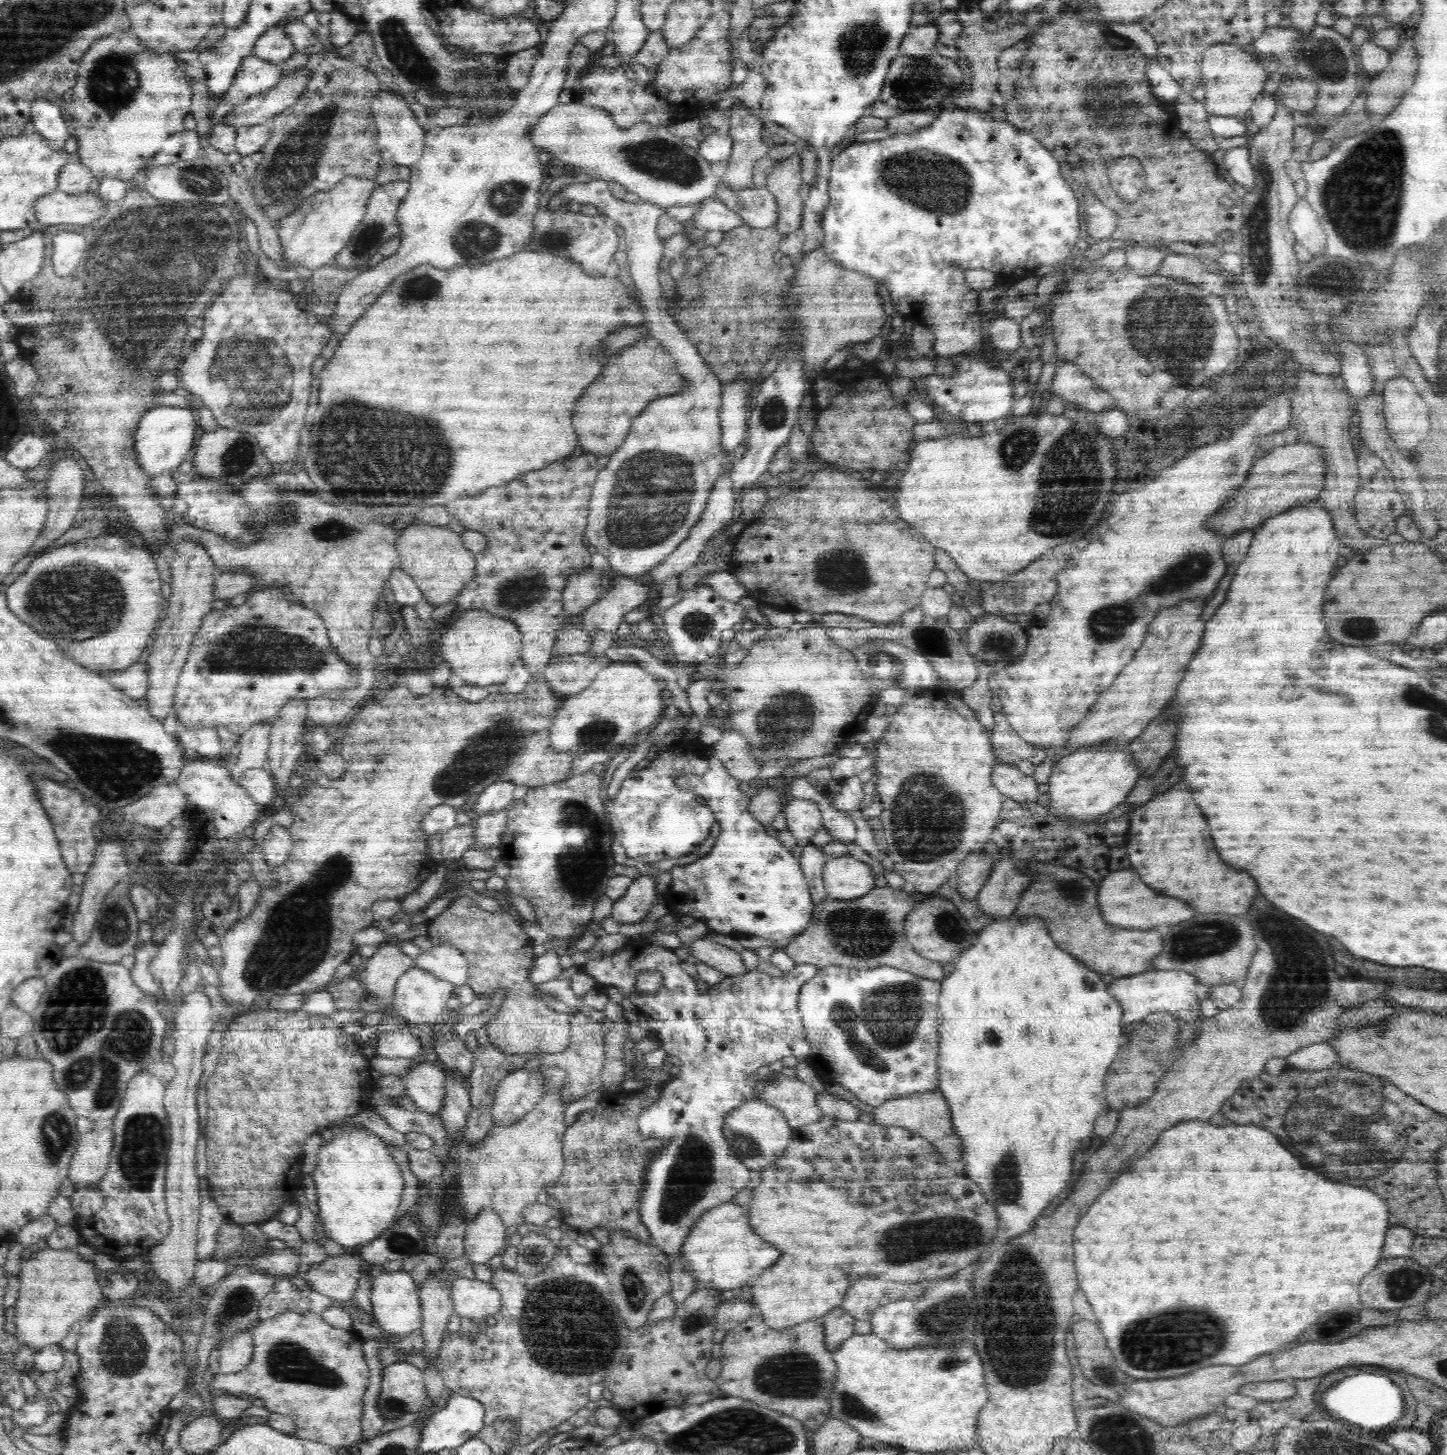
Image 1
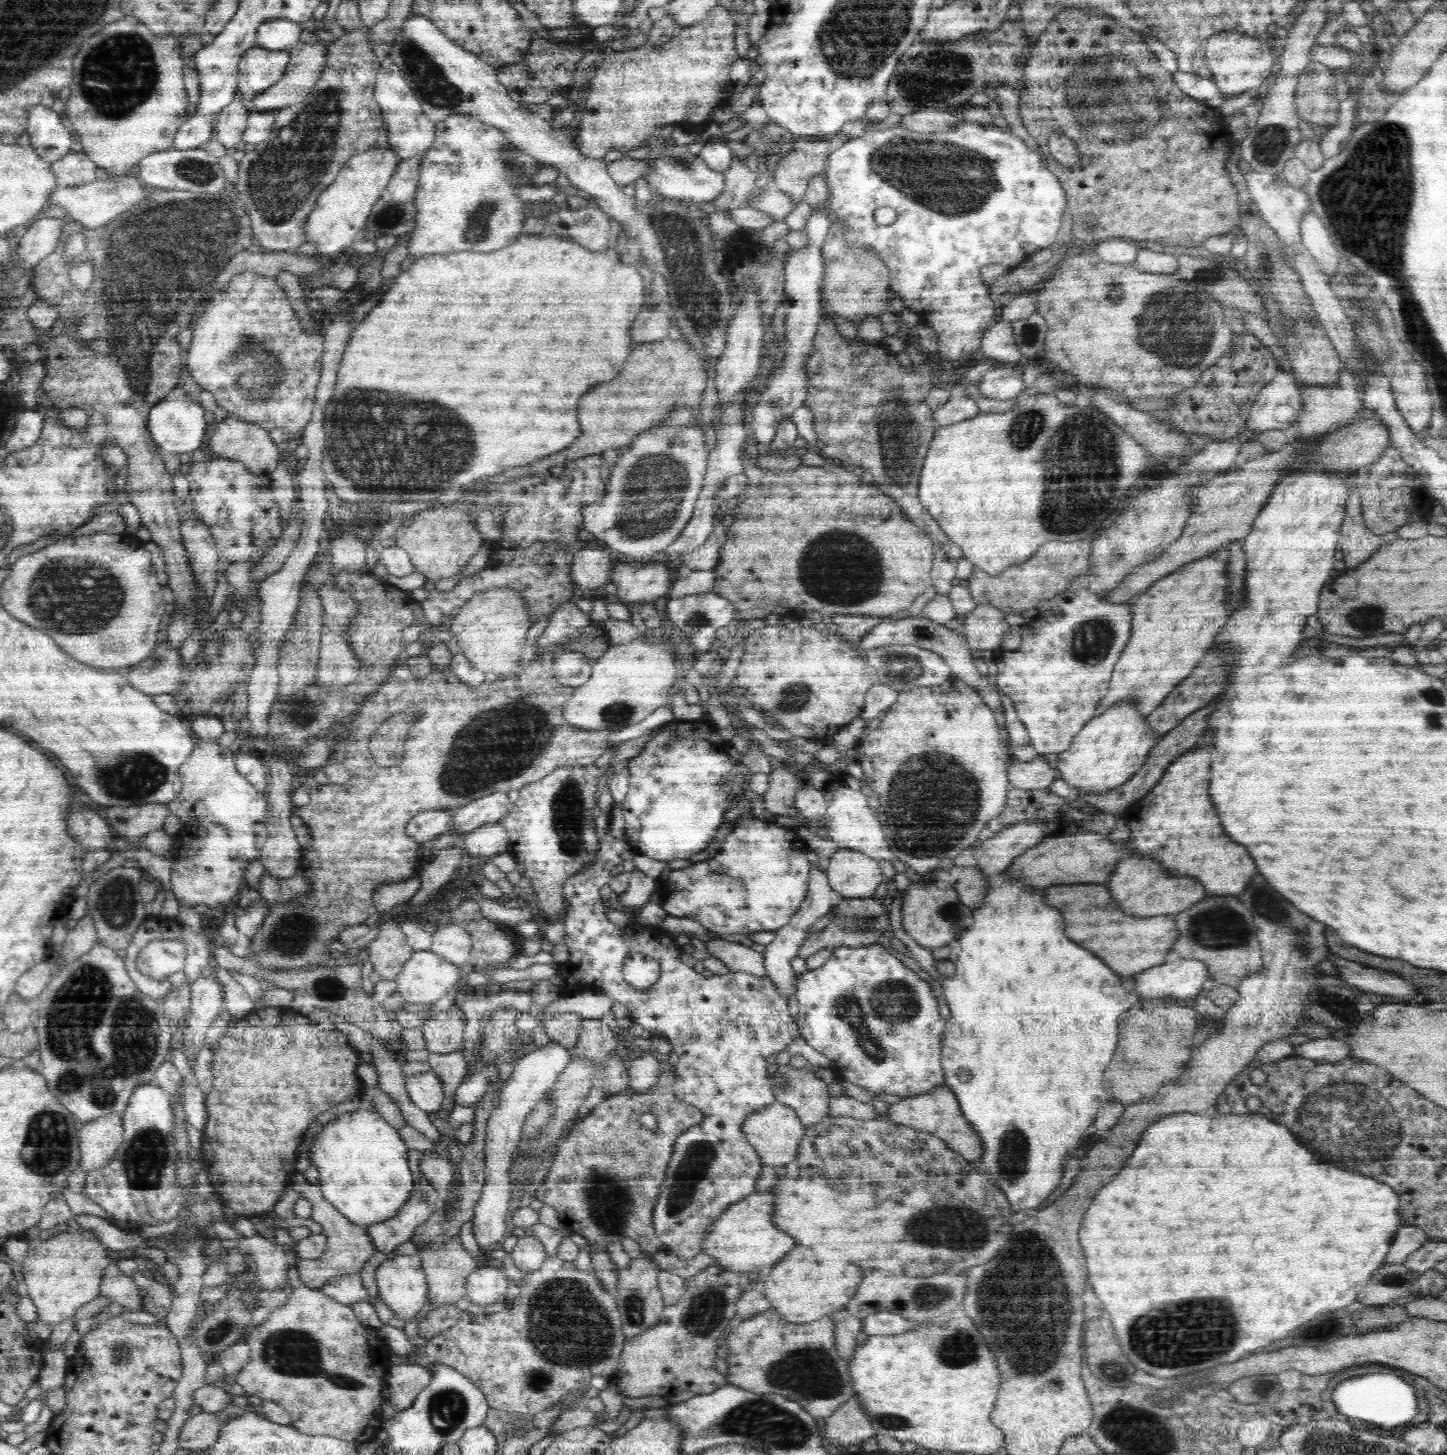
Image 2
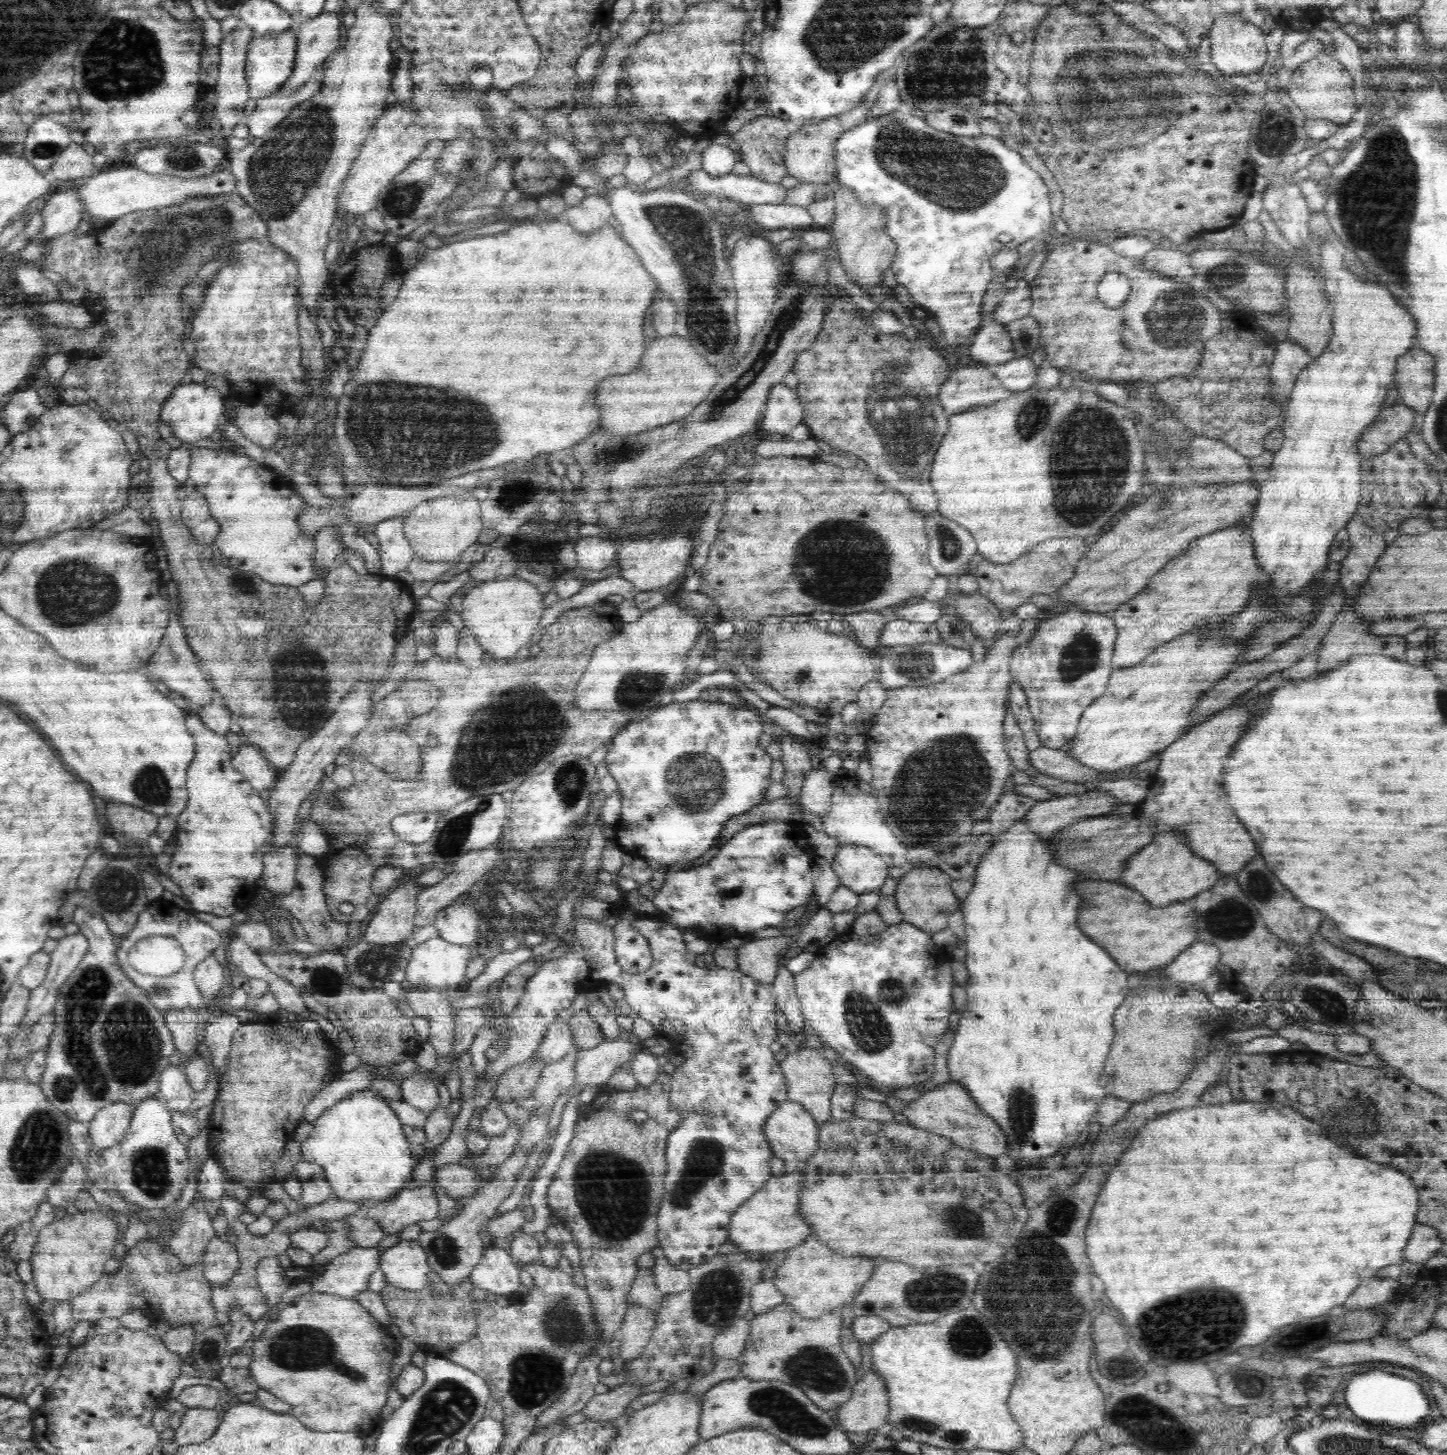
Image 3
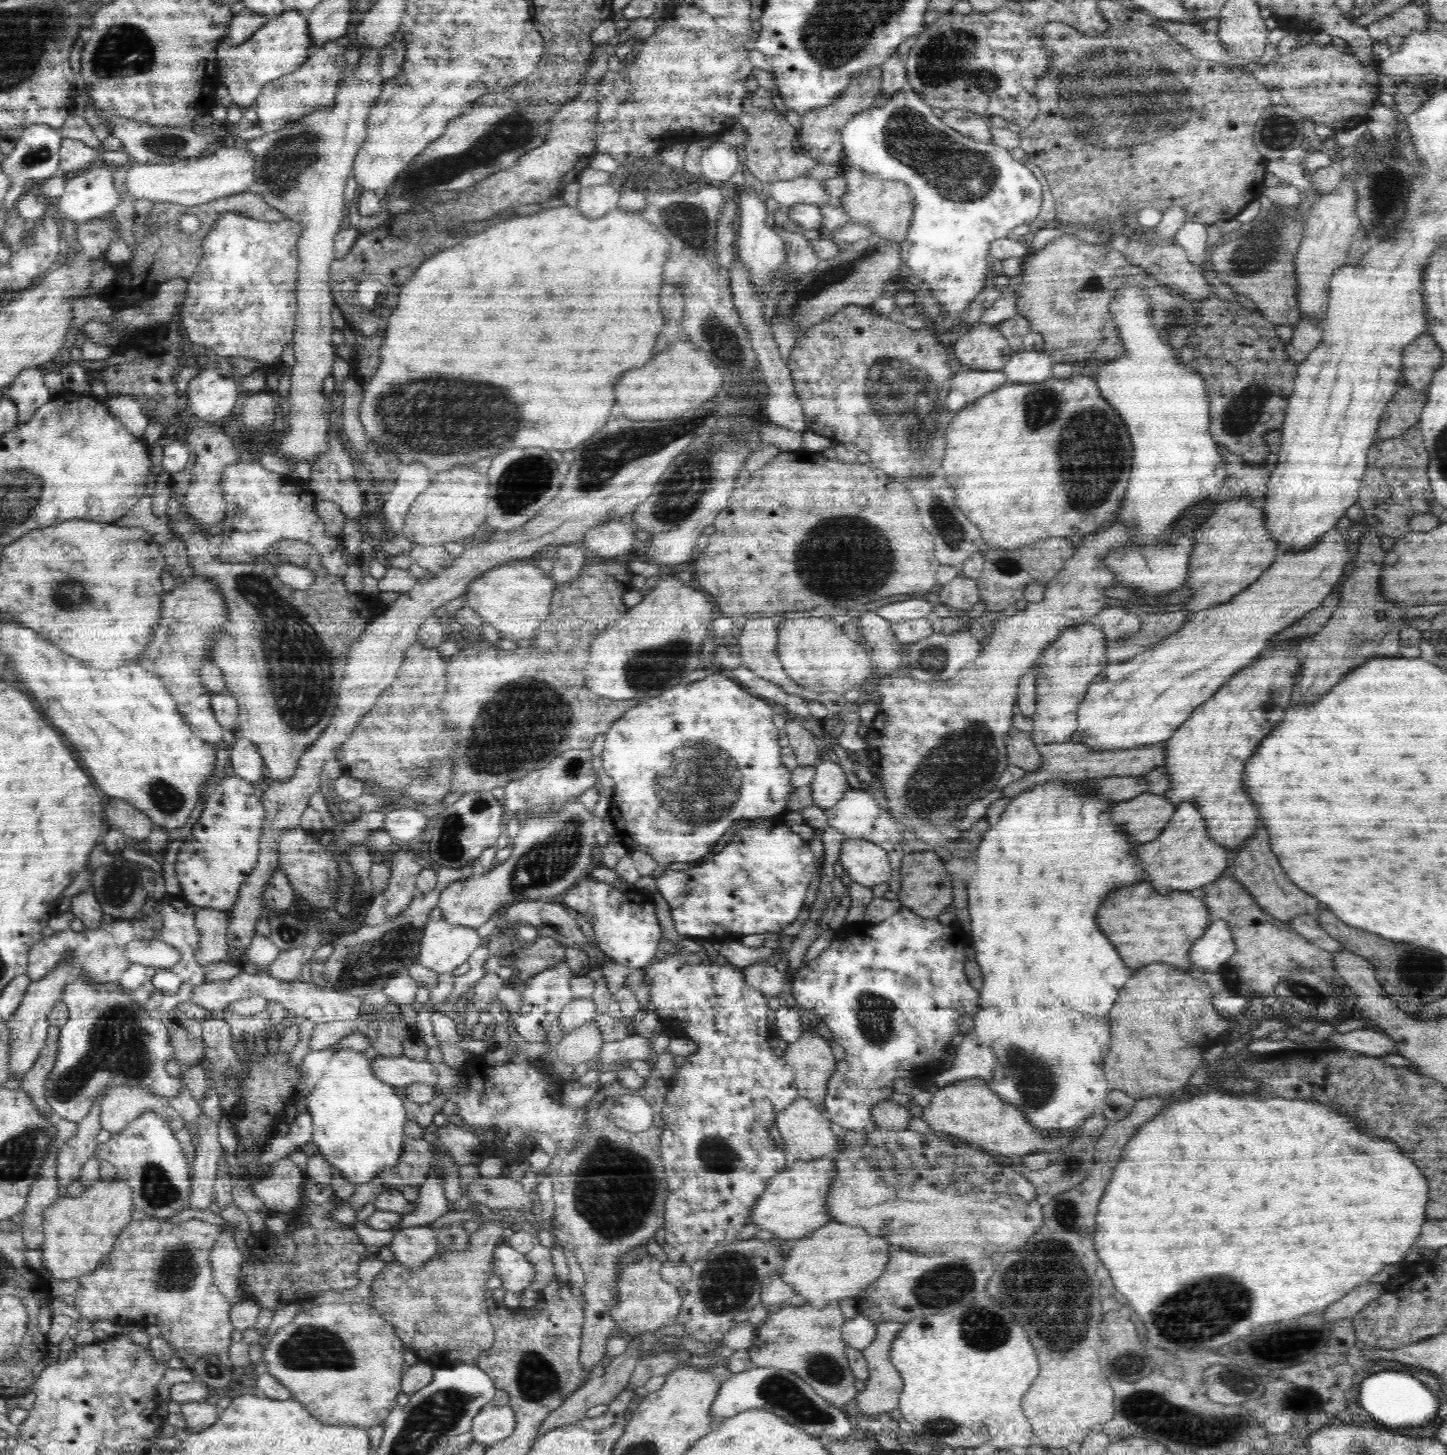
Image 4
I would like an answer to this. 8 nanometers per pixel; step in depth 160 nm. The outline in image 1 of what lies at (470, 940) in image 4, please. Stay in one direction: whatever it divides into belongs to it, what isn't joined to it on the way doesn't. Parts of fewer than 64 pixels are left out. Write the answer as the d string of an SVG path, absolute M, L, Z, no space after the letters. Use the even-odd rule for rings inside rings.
M412 967L400 976L395 987L394 1008L390 1013L402 1018L408 1027L436 1025L455 986Z

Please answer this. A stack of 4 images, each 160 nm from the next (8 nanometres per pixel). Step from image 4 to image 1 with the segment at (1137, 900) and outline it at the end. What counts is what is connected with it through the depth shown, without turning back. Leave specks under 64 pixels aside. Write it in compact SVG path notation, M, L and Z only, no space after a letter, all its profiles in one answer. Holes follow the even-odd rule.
M1030 863L1027 874L1031 876L1031 883L1023 890L1021 900L1012 913L1013 917L1046 920L1052 940L1060 944L1064 952L1080 960L1082 965L1096 970L1096 973L1108 975L1112 972L1111 975L1116 978L1144 973L1152 966L1152 960L1164 949L1162 928L1114 928L1114 925L1104 922L1098 906L1099 890L1082 871L1055 864Z

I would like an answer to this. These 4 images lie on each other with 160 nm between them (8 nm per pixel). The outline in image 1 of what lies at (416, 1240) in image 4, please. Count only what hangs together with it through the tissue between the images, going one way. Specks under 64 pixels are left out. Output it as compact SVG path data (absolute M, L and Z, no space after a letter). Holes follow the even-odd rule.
M403 1270L385 1273L384 1271L374 1278L370 1291L370 1300L373 1308L373 1320L377 1326L392 1336L404 1336L412 1330L421 1328L421 1302L419 1287L411 1277L410 1272Z

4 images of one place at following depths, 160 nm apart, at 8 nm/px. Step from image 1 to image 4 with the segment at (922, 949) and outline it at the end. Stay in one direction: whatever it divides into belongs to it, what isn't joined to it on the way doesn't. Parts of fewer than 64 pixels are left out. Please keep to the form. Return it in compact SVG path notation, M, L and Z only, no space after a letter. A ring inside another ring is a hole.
M917 851L905 854L898 871L901 879L897 899L902 907L910 909L916 916L937 918L953 904L951 875L935 852Z

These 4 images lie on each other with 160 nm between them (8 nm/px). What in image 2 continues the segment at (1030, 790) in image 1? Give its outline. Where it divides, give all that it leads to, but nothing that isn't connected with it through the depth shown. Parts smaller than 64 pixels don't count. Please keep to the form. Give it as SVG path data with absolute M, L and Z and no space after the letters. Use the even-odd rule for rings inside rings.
M1039 755L1030 762L1012 760L1007 770L1007 777L1013 788L1047 790L1052 782L1059 778L1059 772L1049 764L1044 755Z

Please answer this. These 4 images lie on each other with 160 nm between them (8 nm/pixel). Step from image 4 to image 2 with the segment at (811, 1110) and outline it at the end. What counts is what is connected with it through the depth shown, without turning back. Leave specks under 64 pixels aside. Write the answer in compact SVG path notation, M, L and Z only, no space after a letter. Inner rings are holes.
M774 1102L760 1111L753 1112L743 1120L743 1133L746 1140L755 1148L764 1165L787 1165L798 1154L799 1142L803 1139L805 1128L797 1112L779 1102Z

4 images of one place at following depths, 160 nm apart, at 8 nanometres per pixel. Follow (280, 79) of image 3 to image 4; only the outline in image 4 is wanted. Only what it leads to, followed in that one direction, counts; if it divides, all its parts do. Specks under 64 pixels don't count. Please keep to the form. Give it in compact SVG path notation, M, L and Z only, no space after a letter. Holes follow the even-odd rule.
M285 11L278 17L264 24L244 44L229 45L225 40L218 43L218 80L228 89L229 102L238 105L242 112L254 108L259 92L272 80L282 78L296 71L314 51L310 31L308 31L307 14L298 11Z

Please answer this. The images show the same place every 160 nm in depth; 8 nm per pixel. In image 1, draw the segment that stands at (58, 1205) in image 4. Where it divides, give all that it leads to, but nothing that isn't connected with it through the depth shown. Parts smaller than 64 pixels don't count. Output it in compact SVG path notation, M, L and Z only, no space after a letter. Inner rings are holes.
M48 1247L43 1250L32 1250L21 1264L18 1273L20 1289L13 1306L16 1325L16 1333L13 1335L22 1346L28 1347L33 1353L52 1344L56 1345L64 1340L74 1322L87 1319L100 1306L98 1303L104 1298L97 1272L94 1263L82 1259L76 1250L52 1250Z

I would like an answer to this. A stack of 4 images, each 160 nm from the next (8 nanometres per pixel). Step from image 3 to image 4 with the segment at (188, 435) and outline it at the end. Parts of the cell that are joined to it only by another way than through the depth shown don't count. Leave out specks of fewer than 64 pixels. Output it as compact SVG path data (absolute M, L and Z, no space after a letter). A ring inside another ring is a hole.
M206 368L194 376L189 382L186 396L192 414L213 424L220 424L234 415L243 397L234 379L222 377L216 368Z

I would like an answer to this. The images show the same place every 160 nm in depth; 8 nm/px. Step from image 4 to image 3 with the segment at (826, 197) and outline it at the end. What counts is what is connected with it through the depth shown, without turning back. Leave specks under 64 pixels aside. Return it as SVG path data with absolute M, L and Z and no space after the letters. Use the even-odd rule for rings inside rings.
M704 169L692 171L679 185L683 189L694 189L710 196L719 196L738 201L743 206L780 204L787 192L780 183L764 182L754 175L740 176L733 173L710 176Z

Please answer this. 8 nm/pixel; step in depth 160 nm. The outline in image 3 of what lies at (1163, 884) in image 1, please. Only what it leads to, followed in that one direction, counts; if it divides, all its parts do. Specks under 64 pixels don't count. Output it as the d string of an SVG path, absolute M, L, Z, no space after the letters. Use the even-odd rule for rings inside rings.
M1250 704L1240 706L1240 708L1226 708L1212 716L1210 720L1204 720L1200 724L1194 724L1188 727L1184 734L1159 753L1160 766L1152 777L1150 790L1146 798L1140 803L1137 810L1143 820L1151 820L1155 826L1156 834L1166 832L1166 830L1175 830L1185 836L1187 845L1196 856L1202 860L1212 862L1220 874L1220 878L1225 874L1236 874L1246 866L1246 862L1254 860L1256 848L1246 832L1246 828L1236 820L1236 816L1230 810L1228 798L1222 790L1222 762L1228 758L1232 746L1240 740L1244 734L1248 720L1254 720L1254 708Z

